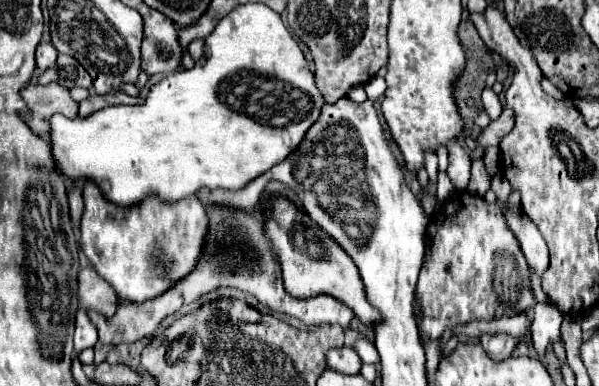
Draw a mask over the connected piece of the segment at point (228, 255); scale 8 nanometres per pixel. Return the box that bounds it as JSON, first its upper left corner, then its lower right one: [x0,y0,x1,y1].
[88,209,354,345]

